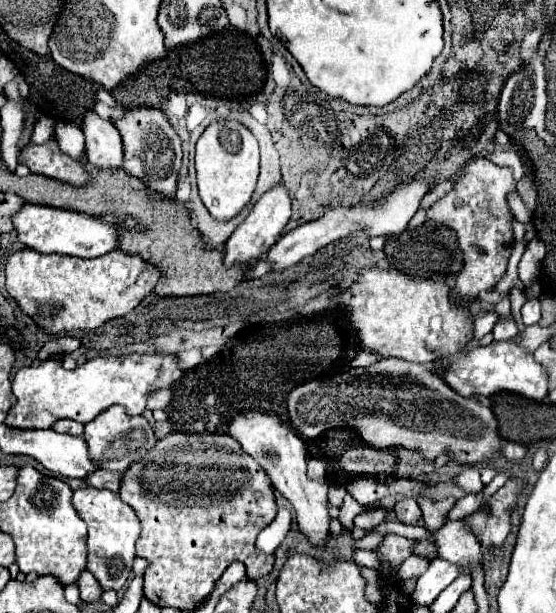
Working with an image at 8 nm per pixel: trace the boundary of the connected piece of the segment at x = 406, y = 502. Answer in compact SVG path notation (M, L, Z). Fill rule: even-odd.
M403 498L395 504L397 520L403 524L417 524L421 520L421 508L413 498Z

